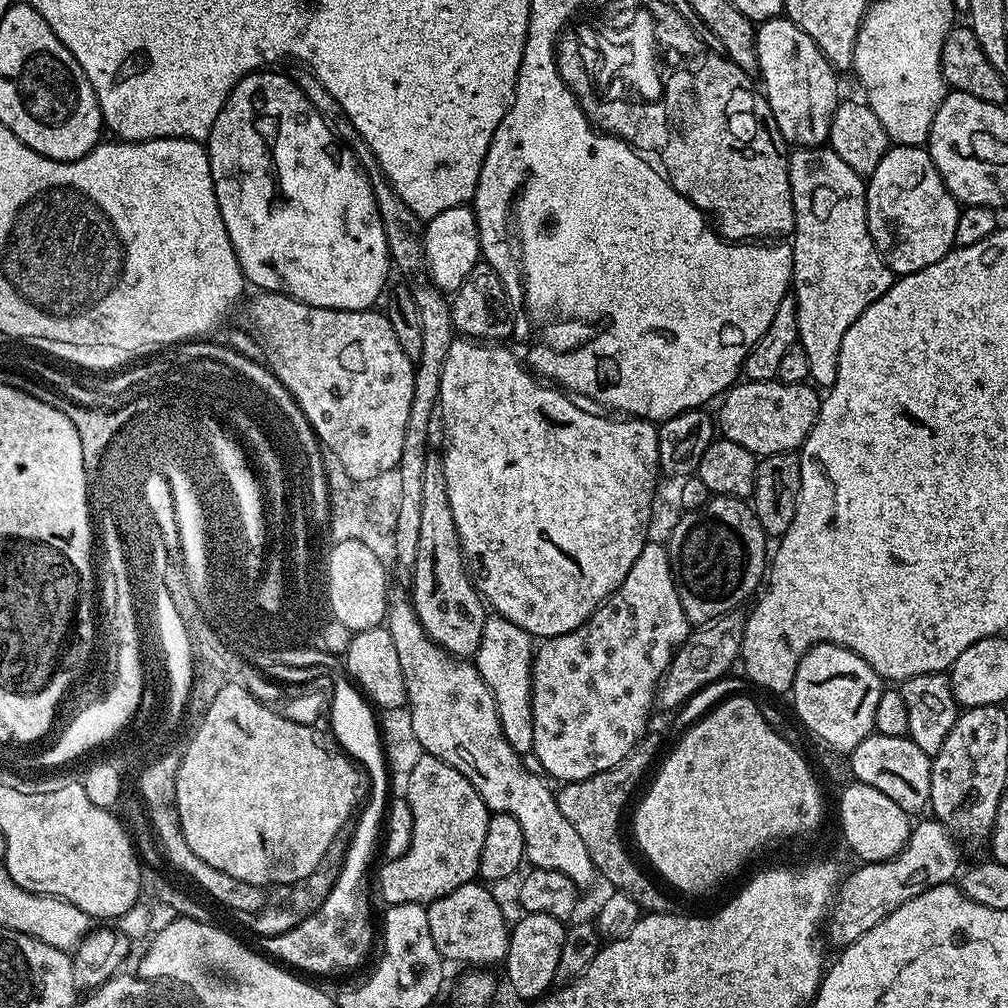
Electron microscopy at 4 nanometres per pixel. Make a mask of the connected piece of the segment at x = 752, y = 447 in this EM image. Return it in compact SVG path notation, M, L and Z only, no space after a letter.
M742 380L732 385L721 399L718 428L725 439L737 442L760 458L797 451L817 421L821 399L819 391L808 382Z

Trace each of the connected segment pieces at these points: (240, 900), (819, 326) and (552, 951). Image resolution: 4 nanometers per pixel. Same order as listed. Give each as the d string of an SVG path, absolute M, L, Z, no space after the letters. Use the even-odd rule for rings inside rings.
M167 751L165 759L161 760L160 764L155 764L153 768L138 775L140 800L144 803L145 814L148 815L148 824L152 827L152 832L156 835L156 840L160 843L165 858L182 875L189 876L206 895L213 896L218 903L233 908L233 913L253 915L263 908L266 897L265 889L259 884L242 882L222 870L214 870L214 866L210 866L210 862L202 862L202 858L198 858L194 854L194 850L190 850L190 846L186 846L186 838L182 834L182 826L176 809L176 775L180 769L180 757L179 751Z
M830 146L797 147L788 157L788 177L792 191L792 209L796 215L791 237L794 270L792 288L798 306L798 334L802 350L810 361L808 380L817 389L827 390L838 378L838 354L846 330L865 310L894 283L894 273L888 269L874 246L868 229L868 194L865 177L859 176Z
M530 912L521 915L517 924L511 925L508 934L508 952L502 961L502 969L508 975L508 984L520 1000L535 1002L553 987L558 958L561 957L566 933L565 921L550 914Z

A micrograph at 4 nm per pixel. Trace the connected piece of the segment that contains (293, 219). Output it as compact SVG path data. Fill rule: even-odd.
M257 70L243 76L232 87L231 94L226 98L218 118L214 118L214 126L210 130L206 147L208 161L214 178L214 190L218 198L218 210L222 214L222 222L226 226L226 234L230 234L230 242L234 246L234 254L240 263L240 269L244 271L245 281L253 284L253 289L265 292L280 292L295 300L301 300L304 304L318 306L319 308L336 308L337 310L354 310L363 312L371 309L376 299L383 297L386 292L384 283L388 280L388 268L390 272L390 257L386 234L382 230L382 218L378 214L376 199L372 193L372 184L364 175L364 170L356 160L352 149L341 144L333 137L330 126L314 110L312 103L306 98L306 94L292 81L291 75L276 70Z

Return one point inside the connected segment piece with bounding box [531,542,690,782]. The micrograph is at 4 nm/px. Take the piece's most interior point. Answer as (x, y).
(593, 688)

